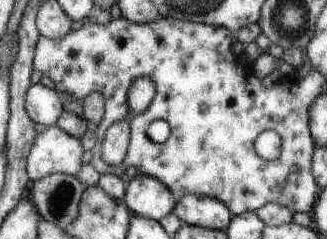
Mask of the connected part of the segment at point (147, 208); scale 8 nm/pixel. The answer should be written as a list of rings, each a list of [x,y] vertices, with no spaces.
[[[140,173],[130,181],[123,200],[130,212],[156,221],[172,212],[177,204],[164,182]]]

